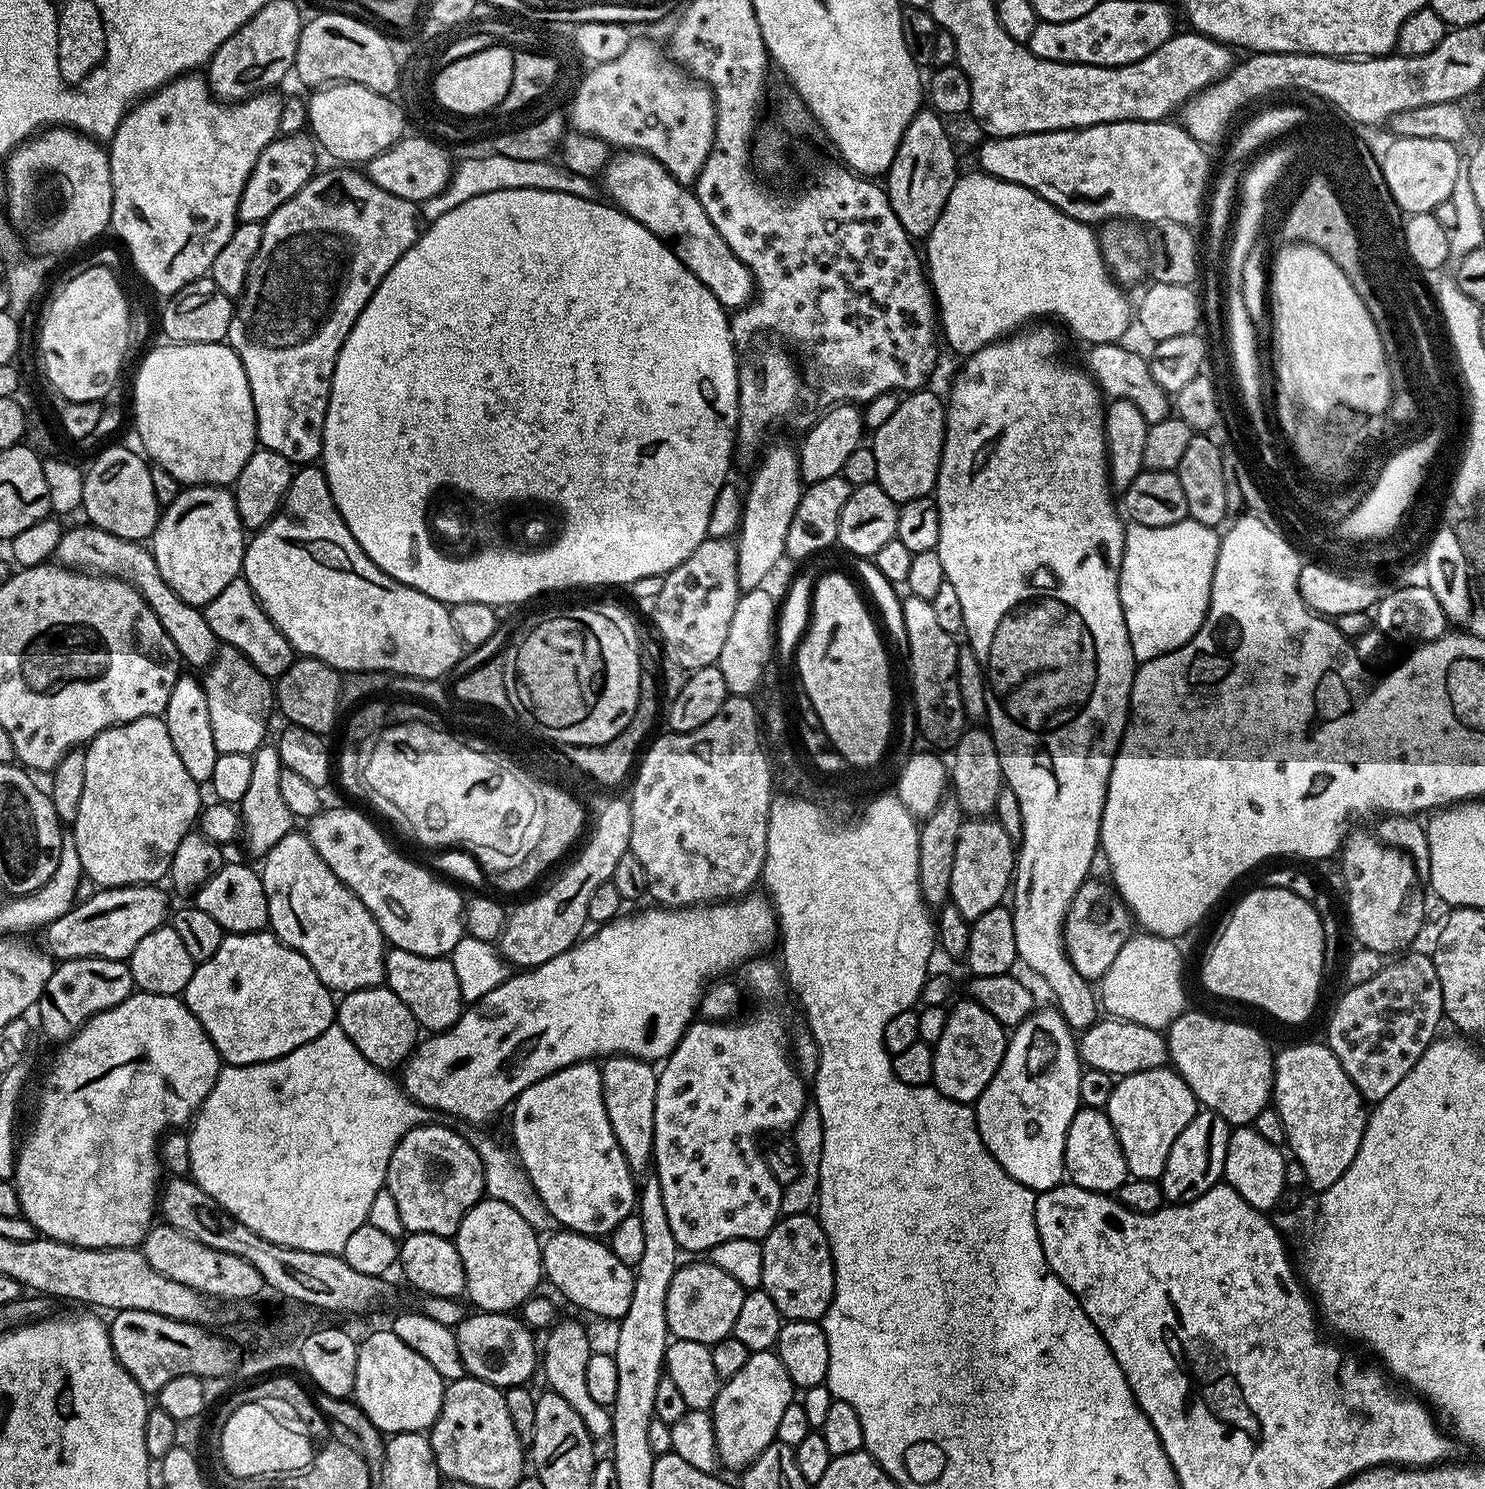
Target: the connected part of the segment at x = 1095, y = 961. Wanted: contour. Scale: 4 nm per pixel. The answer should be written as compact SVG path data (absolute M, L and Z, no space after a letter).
M1089 878L1074 894L1064 919L1064 949L1078 974L1089 982L1099 981L1110 970L1118 950L1134 932L1134 917L1111 883Z

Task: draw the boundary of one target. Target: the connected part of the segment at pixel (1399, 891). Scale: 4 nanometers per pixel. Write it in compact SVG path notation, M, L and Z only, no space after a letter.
M1371 831L1355 832L1345 839L1338 853L1338 865L1345 874L1347 884L1347 927L1348 924L1352 927L1352 932L1356 935L1355 943L1361 948L1378 950L1382 954L1403 953L1415 945L1412 943L1415 942L1416 935L1420 936L1422 932L1418 920L1402 920L1398 916L1398 910L1404 908L1410 898L1410 888L1406 884L1410 880L1408 868L1412 861L1400 858L1396 848L1382 843Z

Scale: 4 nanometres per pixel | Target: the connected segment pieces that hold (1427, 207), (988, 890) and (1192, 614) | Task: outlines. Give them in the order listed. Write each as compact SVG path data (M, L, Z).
M1396 138L1391 141L1380 168L1402 213L1435 212L1442 202L1451 200L1454 181L1462 171L1460 150L1457 145L1438 138Z
M995 818L965 819L958 834L958 850L954 854L954 870L950 873L950 902L962 910L970 922L986 910L1005 903L1014 880L1017 845L1014 838Z
M1191 518L1182 522L1174 522L1174 526L1142 526L1141 524L1129 523L1124 530L1124 553L1122 554L1122 566L1120 567L1120 577L1118 578L1118 594L1122 602L1122 614L1126 618L1126 630L1130 634L1130 650L1134 650L1134 658L1138 662L1153 660L1167 652L1178 650L1183 644L1188 644L1190 638L1202 626L1202 622L1208 613L1208 607L1212 601L1212 575L1214 566L1218 562L1218 550L1220 549L1221 533L1210 526L1202 526L1202 522Z

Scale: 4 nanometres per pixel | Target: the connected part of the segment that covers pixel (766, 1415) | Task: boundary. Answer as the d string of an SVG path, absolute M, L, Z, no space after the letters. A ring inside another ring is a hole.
M775 1351L753 1352L746 1366L721 1383L718 1398L712 1403L710 1415L716 1435L716 1452L726 1469L743 1470L752 1464L776 1440L778 1421L786 1406L794 1403L794 1385L786 1366L776 1357Z

